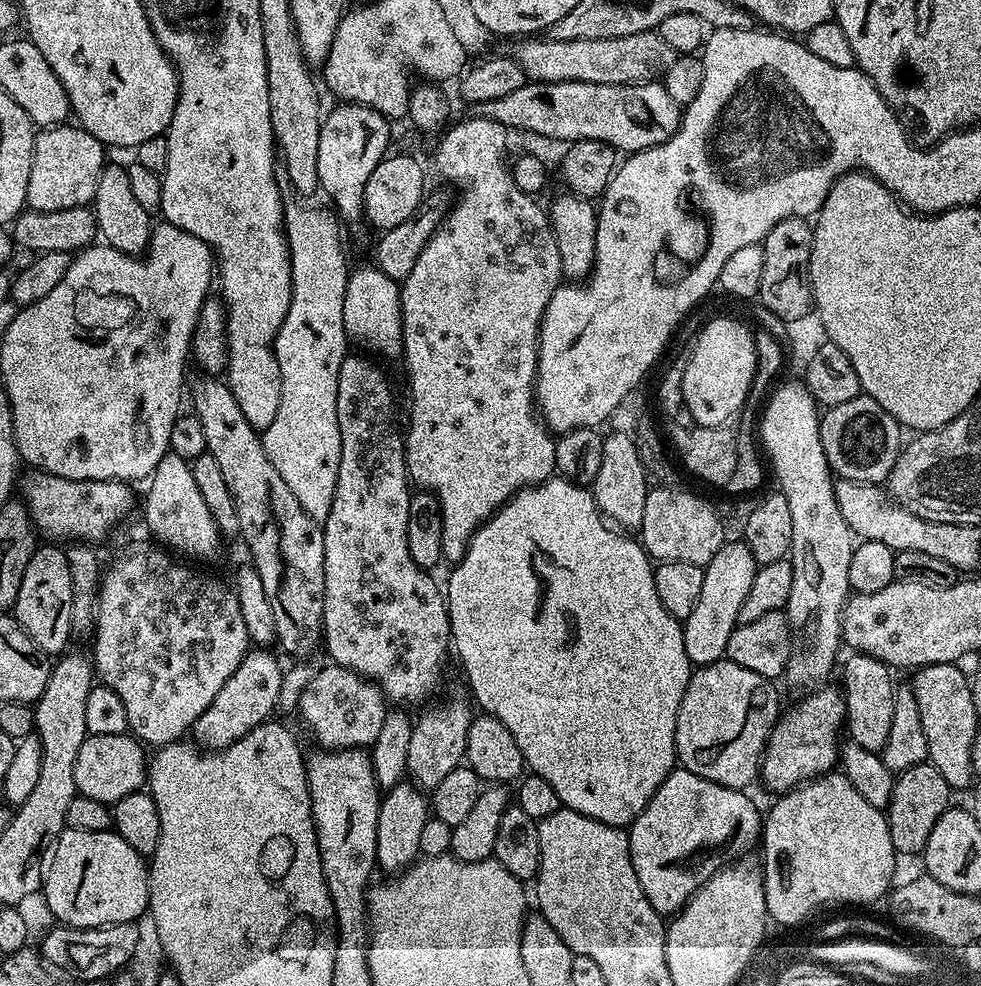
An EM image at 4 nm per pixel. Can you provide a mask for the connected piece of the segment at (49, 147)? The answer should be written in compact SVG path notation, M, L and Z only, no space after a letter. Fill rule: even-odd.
M75 123L41 127L32 141L27 207L34 212L53 212L91 205L100 172L106 163L104 152L106 153L105 145L94 138L94 134Z

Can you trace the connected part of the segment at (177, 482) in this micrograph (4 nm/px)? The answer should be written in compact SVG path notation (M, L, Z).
M169 450L162 458L162 462L158 462L147 484L148 493L144 496L144 520L148 523L149 530L157 536L153 537L165 549L184 558L212 556L219 550L222 543L220 531L206 507L202 493L194 483L194 474L189 461L178 458L178 454Z

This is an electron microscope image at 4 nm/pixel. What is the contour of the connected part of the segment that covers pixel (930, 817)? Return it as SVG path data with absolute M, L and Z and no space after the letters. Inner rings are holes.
M931 762L910 766L910 770L896 776L886 815L890 842L894 842L897 852L902 854L923 853L926 838L930 838L930 830L934 830L934 822L938 822L938 818L942 818L942 814L950 806L948 795L950 795L950 789L946 778L942 778L942 774L938 774L938 770Z

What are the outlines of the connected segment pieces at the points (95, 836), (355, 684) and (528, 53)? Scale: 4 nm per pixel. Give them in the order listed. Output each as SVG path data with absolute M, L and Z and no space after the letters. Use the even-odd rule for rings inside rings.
M65 828L61 832L56 843L50 853L50 859L46 864L44 874L44 883L42 885L42 897L48 903L48 908L57 916L61 925L70 928L105 928L108 924L130 924L139 921L140 915L148 912L148 864L145 857L138 854L138 850L134 850L134 846L130 846L130 842L126 842L126 838L122 838L114 830L103 832L102 830L78 830L77 828Z
M329 663L328 668L316 672L312 681L300 692L300 716L308 720L308 728L317 740L319 747L324 750L337 748L363 748L367 749L378 738L382 730L382 722L386 722L386 714L390 711L386 697L377 684L372 683L367 676L359 676L341 664Z
M659 31L626 34L618 38L582 38L558 42L524 38L514 49L516 61L529 81L581 80L599 84L646 84L655 81L674 62L678 53L662 42Z

